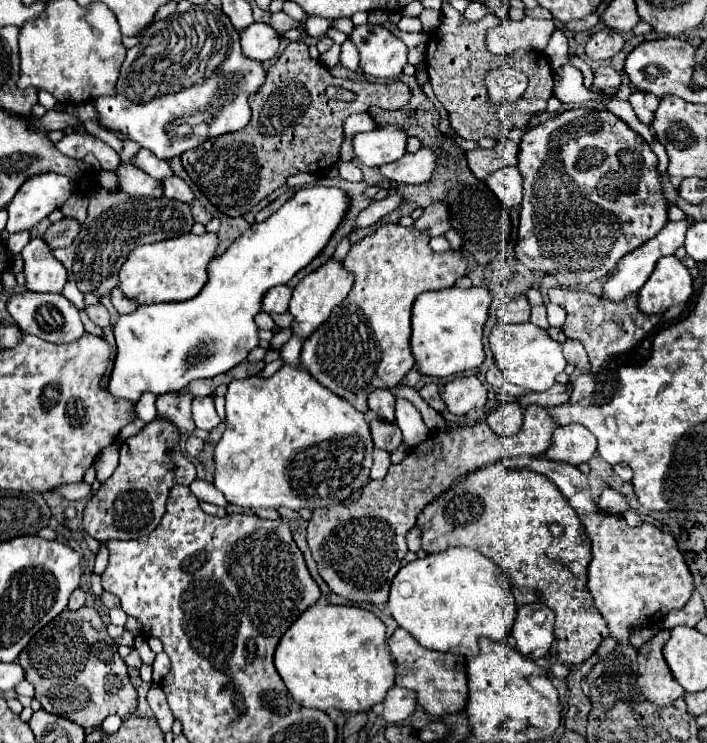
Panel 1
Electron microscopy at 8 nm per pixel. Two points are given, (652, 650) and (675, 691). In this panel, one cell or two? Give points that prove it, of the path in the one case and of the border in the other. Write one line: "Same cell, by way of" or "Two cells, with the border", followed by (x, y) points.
Same cell, by way of (659, 673)

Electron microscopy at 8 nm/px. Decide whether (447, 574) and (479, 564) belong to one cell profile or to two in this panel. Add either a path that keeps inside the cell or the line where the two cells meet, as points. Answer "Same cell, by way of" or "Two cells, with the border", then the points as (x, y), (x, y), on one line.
Same cell, by way of (461, 564)

